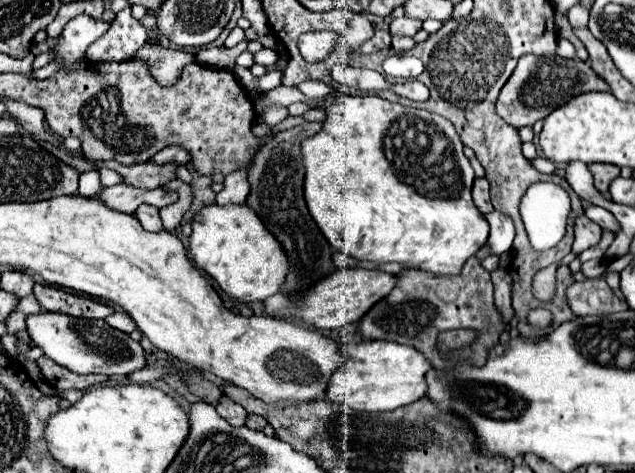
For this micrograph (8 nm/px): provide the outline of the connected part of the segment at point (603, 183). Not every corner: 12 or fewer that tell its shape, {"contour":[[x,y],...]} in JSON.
{"contour":[[587,165],[595,189],[609,197],[609,183],[619,175],[617,165]]}

